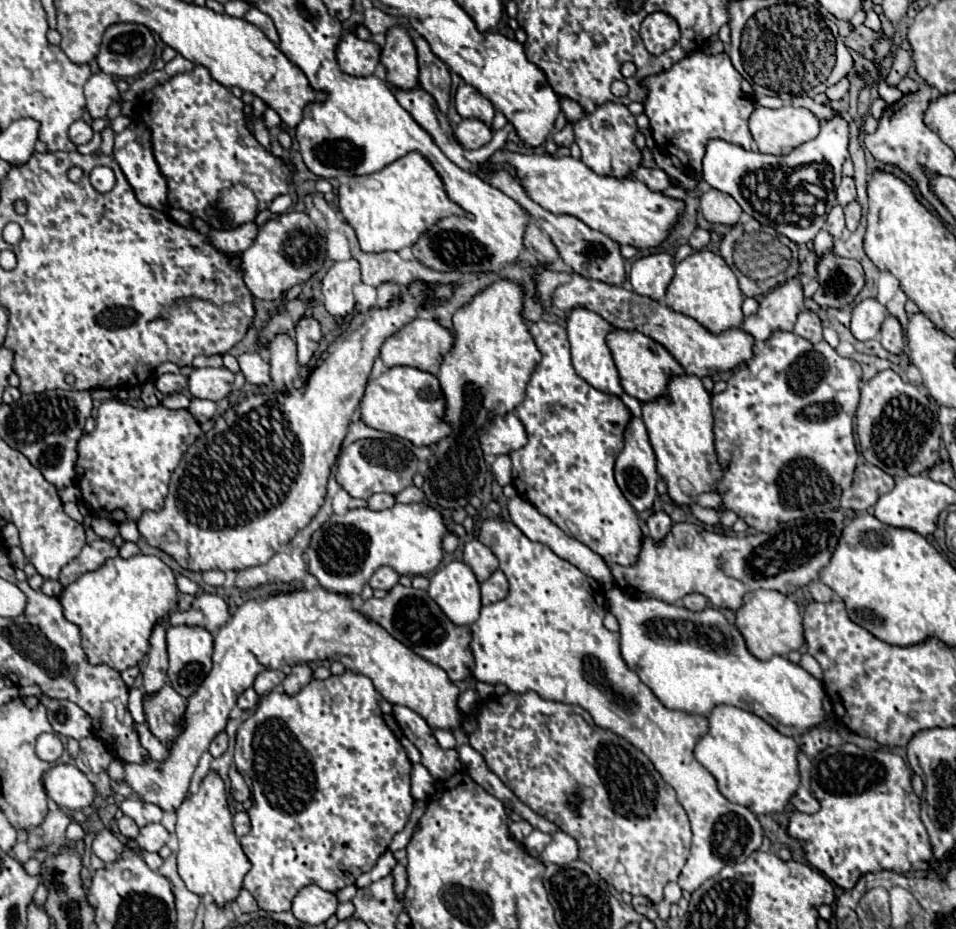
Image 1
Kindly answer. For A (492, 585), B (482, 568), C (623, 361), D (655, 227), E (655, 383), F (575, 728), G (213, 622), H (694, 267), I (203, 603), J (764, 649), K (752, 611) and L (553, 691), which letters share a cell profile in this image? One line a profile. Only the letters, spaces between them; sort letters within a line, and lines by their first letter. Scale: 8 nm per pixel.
A
B
C E
D
F
G I
H
J K
L

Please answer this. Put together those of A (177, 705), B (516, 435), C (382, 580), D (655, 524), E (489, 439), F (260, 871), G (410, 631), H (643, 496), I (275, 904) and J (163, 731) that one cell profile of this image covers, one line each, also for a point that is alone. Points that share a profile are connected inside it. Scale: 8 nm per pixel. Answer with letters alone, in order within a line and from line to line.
A J
B E
C
D
F I
G
H

